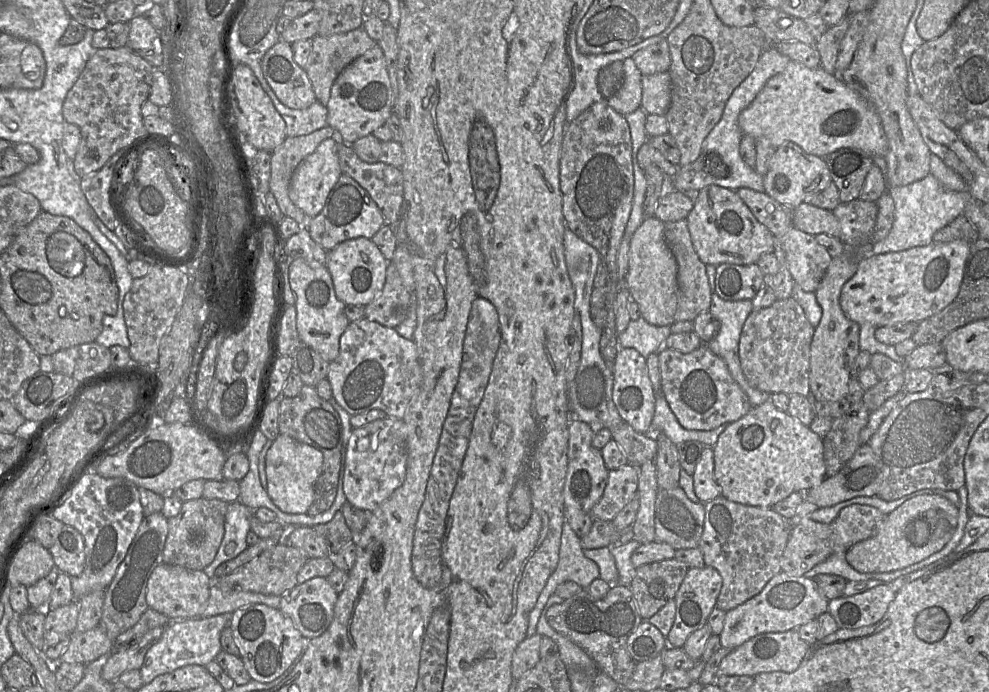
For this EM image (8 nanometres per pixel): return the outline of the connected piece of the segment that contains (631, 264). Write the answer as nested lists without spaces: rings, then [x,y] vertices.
[[[655,216],[646,218],[634,233],[628,253],[626,288],[639,306],[642,318],[653,326],[671,326],[678,304],[678,267],[664,237],[665,224]]]

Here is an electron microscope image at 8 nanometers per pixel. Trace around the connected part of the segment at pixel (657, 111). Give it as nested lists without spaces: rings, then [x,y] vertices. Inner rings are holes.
[[[669,71],[643,75],[641,107],[650,115],[665,115],[671,104]]]

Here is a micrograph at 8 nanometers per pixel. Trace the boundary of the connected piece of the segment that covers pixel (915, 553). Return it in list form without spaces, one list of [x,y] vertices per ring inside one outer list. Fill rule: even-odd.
[[[936,494],[915,496],[887,515],[878,533],[854,544],[845,553],[846,561],[860,573],[885,573],[903,569],[942,550],[958,525],[959,508]]]

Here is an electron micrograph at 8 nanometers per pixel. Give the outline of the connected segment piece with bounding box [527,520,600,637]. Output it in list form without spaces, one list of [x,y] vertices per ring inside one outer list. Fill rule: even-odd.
[[[565,520],[562,527],[558,565],[547,580],[535,607],[529,614],[527,636],[529,637],[537,633],[536,627],[543,609],[560,584],[572,581],[579,584],[583,589],[587,589],[599,577],[598,565],[584,555],[581,538]]]

